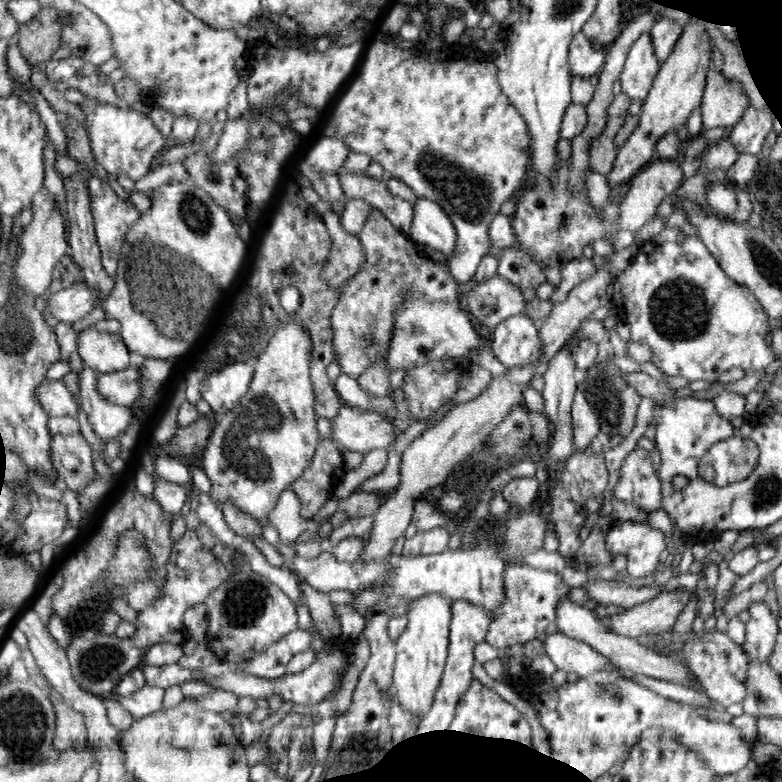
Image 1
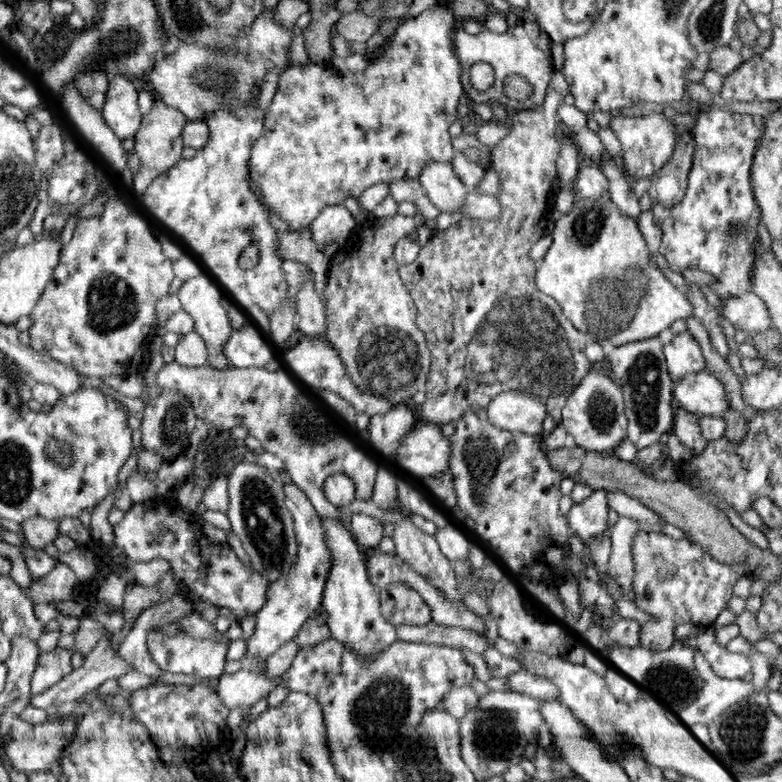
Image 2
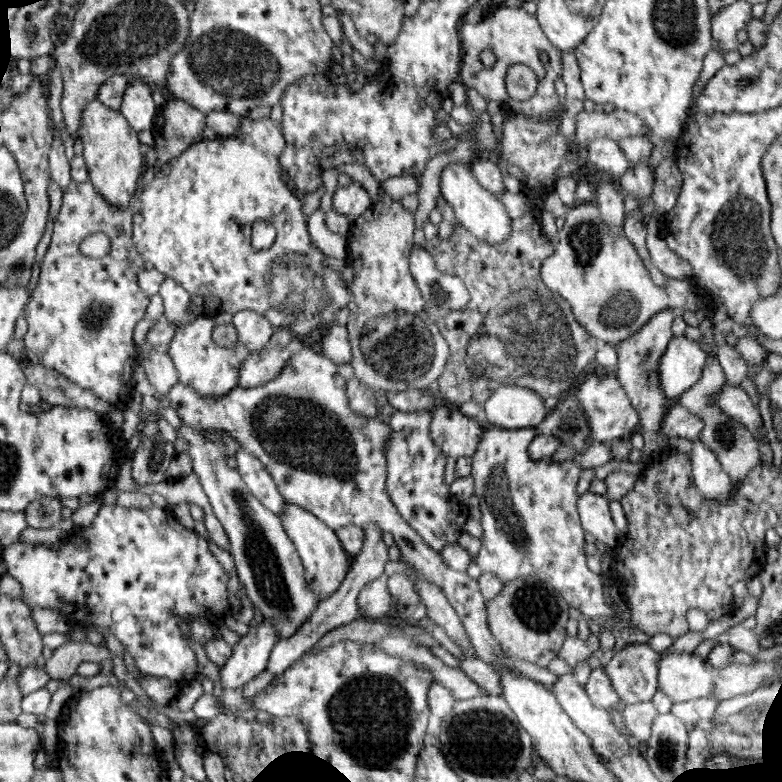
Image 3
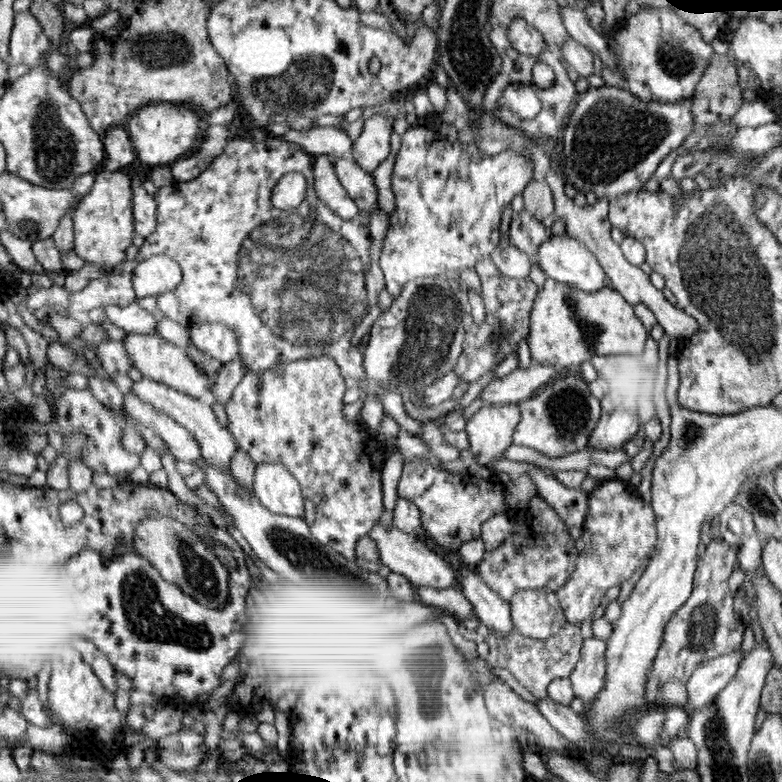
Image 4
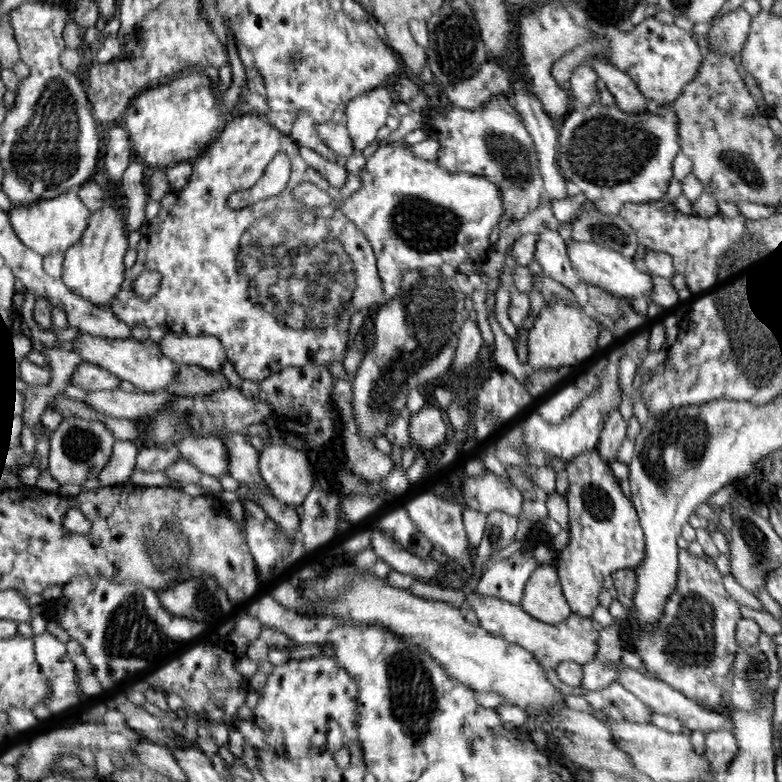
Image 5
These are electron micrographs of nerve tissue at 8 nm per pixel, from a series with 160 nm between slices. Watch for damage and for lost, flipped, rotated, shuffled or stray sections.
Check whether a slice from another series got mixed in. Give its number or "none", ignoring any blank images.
none

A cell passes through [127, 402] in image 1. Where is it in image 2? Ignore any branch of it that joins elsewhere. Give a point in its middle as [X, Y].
[701, 393]

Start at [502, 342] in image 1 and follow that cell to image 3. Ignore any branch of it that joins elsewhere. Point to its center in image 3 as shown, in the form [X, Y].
[213, 370]

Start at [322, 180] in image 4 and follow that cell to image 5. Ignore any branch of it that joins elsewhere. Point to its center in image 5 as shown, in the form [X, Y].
[335, 173]

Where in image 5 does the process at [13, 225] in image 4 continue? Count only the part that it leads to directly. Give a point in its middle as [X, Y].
[53, 226]

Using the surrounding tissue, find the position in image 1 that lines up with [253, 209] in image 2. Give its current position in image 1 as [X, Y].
[509, 193]

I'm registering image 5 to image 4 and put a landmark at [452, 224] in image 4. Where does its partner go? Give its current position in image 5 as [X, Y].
[446, 213]

